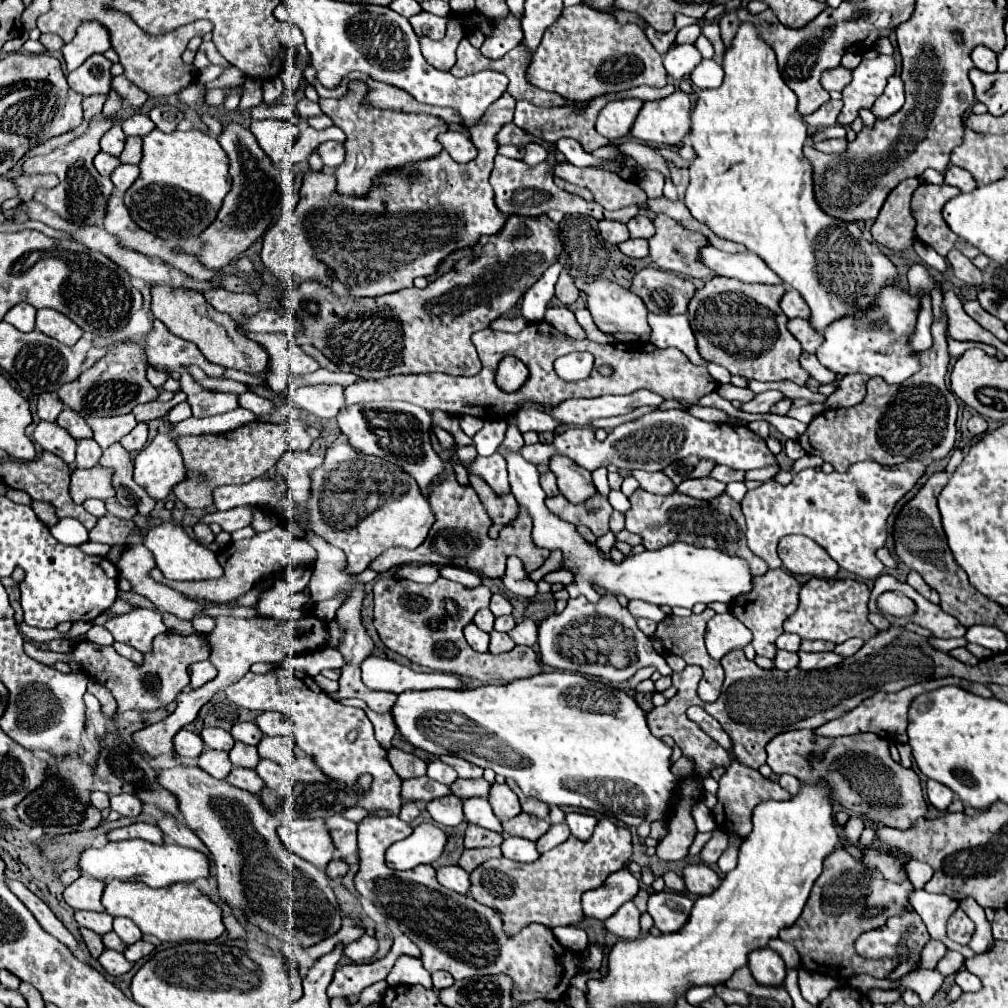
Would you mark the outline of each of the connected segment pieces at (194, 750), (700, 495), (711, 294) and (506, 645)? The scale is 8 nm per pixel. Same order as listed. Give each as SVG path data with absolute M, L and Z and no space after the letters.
M181 729L175 737L173 737L173 743L175 743L175 751L179 755L185 755L185 757L199 757L201 751L205 749L203 745L203 739L193 733L193 731L187 731L187 729Z
M711 477L687 479L677 487L677 491L689 497L695 497L695 499L715 499L725 491L725 483L713 481Z
M727 277L709 279L703 289L695 291L689 303L689 321L701 357L727 367L731 375L805 385L809 373L799 365L801 345L791 337L787 329L789 319L779 309L783 293L783 285L749 285Z
M491 631L491 643L489 643L489 651L491 653L507 653L515 647L513 639L507 633L499 633L499 631Z

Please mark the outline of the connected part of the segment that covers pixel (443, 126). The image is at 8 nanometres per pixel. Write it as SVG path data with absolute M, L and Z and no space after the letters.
M351 83L349 93L343 99L319 99L319 105L327 117L333 119L337 127L347 135L345 139L345 161L339 165L333 175L337 179L335 191L339 195L351 197L367 197L373 189L375 179L401 169L405 165L413 165L419 161L427 161L441 153L441 145L437 135L447 131L447 123L439 117L431 115L413 115L399 111L383 111L383 109L367 109L363 107L363 97L367 87L363 83Z

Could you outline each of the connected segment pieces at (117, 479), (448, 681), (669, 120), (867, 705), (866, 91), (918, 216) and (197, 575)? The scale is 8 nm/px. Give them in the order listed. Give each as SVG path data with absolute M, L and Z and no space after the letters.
M113 443L107 447L99 459L101 467L113 469L113 489L115 497L121 505L133 505L141 515L149 515L149 511L155 507L155 499L149 497L149 493L133 481L133 461L127 449L123 449L121 443Z
M367 657L361 665L363 683L375 691L403 693L407 689L461 689L461 681L449 673L415 673L391 659Z
M675 91L659 101L645 101L631 135L653 145L681 145L689 133L691 101L683 91Z
M943 677L943 679L935 679L935 681L923 681L923 683L915 683L911 687L905 687L901 689L899 693L875 693L873 697L865 699L859 707L855 707L853 711L845 713L843 717L831 721L831 723L825 723L821 727L815 729L817 735L825 735L825 737L841 737L841 735L855 735L855 733L863 733L863 731L871 731L887 741L893 741L893 743L907 743L907 715L909 715L909 705L911 701L917 697L917 695L923 695L923 693L929 693L929 691L935 691L939 687L945 687L945 685L961 685L965 689L969 689L971 693L979 695L979 697L993 697L991 691L981 685L981 683L965 683L963 679L959 677Z
M889 55L863 57L857 69L853 69L853 81L841 91L843 93L843 111L839 113L837 123L847 127L859 115L859 109L873 105L873 101L883 93L887 77L895 73L895 61Z
M921 183L911 197L911 213L917 223L915 233L921 243L933 247L941 257L945 257L951 249L959 249L965 257L973 259L979 255L979 249L951 233L945 219L941 217L943 205L955 195L959 195L957 187Z
M163 523L159 527L153 527L147 537L143 539L143 545L153 553L157 569L167 577L175 581L201 581L201 579L219 579L223 575L223 567L219 565L215 553L199 543L195 543L181 525Z

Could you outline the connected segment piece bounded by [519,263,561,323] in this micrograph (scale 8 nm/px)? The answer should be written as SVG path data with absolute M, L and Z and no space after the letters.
M555 263L551 265L543 277L531 285L527 289L527 293L523 295L521 299L521 305L519 305L519 313L527 319L527 321L543 321L543 315L545 315L545 309L547 309L547 303L551 301L551 297L555 295L553 293L553 285L559 277L559 271L561 271L561 263Z

